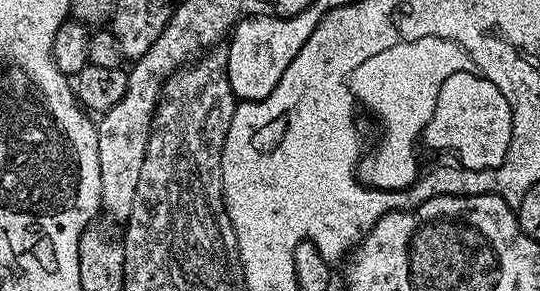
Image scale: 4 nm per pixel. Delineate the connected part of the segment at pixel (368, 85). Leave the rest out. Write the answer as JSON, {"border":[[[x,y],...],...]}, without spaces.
{"border":[[[424,40],[381,53],[359,69],[359,72],[355,74],[355,89],[358,90],[360,97],[377,109],[377,125],[389,127],[389,137],[383,145],[382,152],[378,152],[375,159],[363,165],[362,173],[367,181],[389,187],[393,191],[404,191],[408,188],[407,184],[410,181],[420,181],[421,184],[427,185],[430,181],[438,179],[439,172],[448,171],[448,163],[455,157],[455,148],[451,145],[430,145],[427,141],[427,129],[433,121],[435,109],[439,107],[441,93],[449,89],[453,79],[457,79],[457,76],[467,68],[461,53],[450,48],[449,43]]]}

